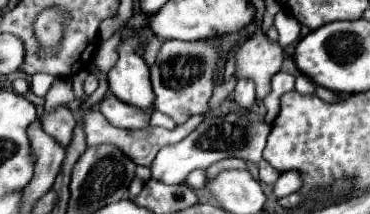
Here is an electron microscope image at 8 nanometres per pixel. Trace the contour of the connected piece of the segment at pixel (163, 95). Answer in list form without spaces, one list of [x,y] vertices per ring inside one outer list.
[[[217,37],[207,41],[163,41],[159,59],[151,67],[151,85],[155,93],[155,109],[169,115],[177,125],[185,123],[189,117],[205,113],[209,107],[209,97],[213,93],[213,75],[219,63]]]

